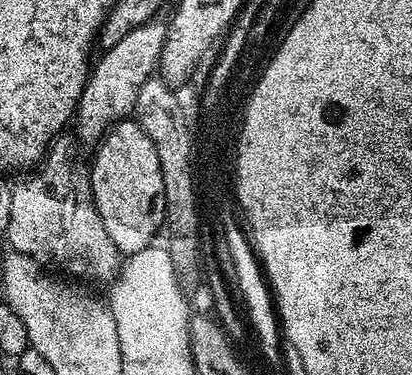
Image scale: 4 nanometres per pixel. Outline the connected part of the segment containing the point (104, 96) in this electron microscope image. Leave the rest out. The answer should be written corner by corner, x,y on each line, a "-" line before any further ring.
152,19
138,25
133,31
129,31
112,47
103,49
103,58
94,62
90,70
83,93
79,96
79,108
76,109
73,118
74,136
80,142
92,141
98,143
108,136
109,130
116,123
124,120
134,110
137,103
137,91
141,91
141,83
152,76
159,68
159,56
165,47
165,35
167,34
167,21

